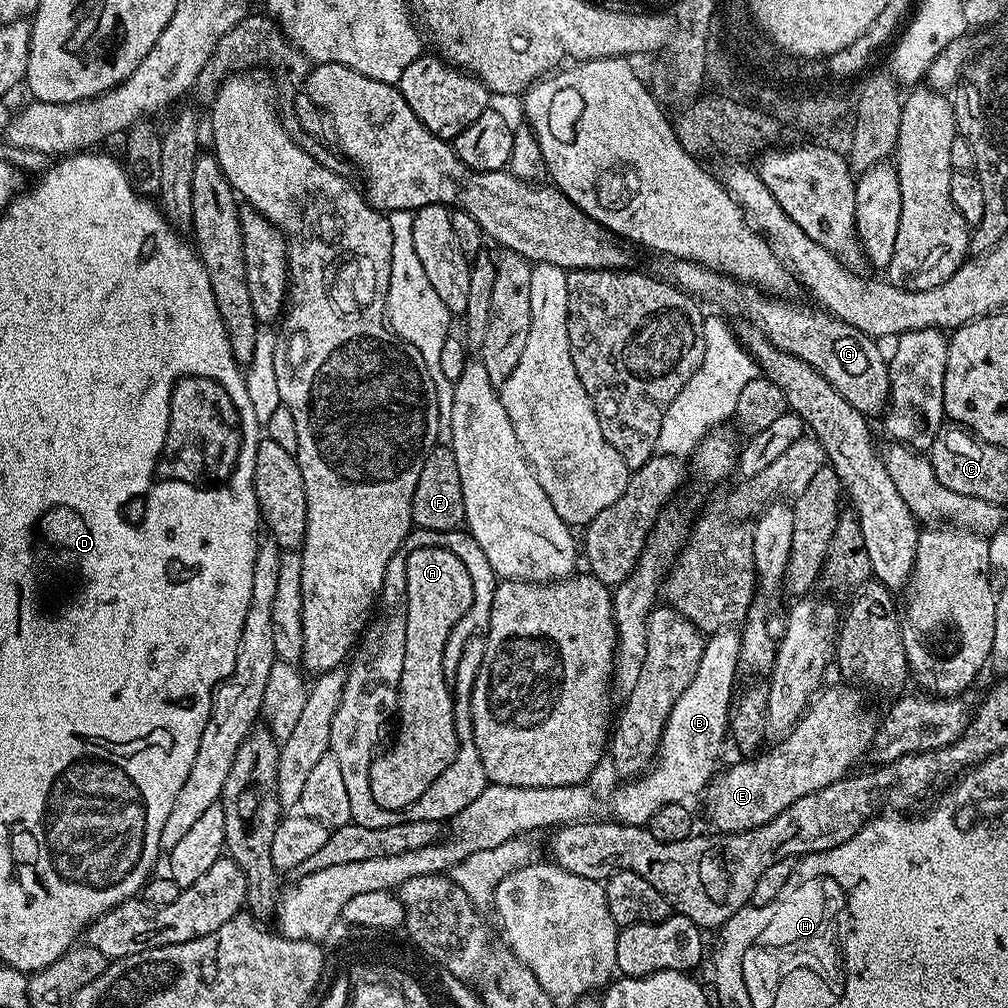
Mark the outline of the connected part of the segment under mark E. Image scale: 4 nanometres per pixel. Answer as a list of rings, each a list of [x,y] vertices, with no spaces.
[[[825,687],[813,699],[808,711],[800,717],[795,728],[777,743],[780,745],[773,752],[765,751],[755,758],[744,758],[741,764],[734,765],[726,772],[721,771],[713,779],[706,789],[706,797],[708,796],[708,816],[712,819],[712,824],[716,827],[713,829],[717,833],[745,832],[762,826],[778,818],[778,814],[782,814],[786,806],[794,806],[798,798],[806,798],[806,794],[814,794],[814,790],[822,790],[833,784],[835,780],[843,780],[849,775],[848,767],[867,748],[869,751],[873,747],[878,735],[878,719],[876,720],[875,714],[864,705],[865,693],[859,687],[844,687],[848,688]]]

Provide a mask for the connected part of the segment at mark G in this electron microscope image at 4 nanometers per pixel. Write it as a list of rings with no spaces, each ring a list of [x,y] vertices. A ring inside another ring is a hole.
[[[752,294],[745,302],[747,319],[764,331],[775,348],[794,354],[802,362],[814,366],[854,410],[869,418],[879,417],[888,406],[888,360],[880,353],[873,337],[833,316],[831,312],[808,304],[791,304],[788,298],[769,298]],[[812,307],[812,308],[811,308]]]

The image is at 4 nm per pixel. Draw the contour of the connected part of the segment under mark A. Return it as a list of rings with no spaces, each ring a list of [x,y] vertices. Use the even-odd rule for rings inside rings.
[[[415,548],[413,552],[408,553],[404,595],[406,597],[404,609],[406,654],[402,658],[400,696],[396,699],[400,725],[396,728],[396,741],[385,752],[383,749],[368,768],[368,785],[374,802],[378,802],[380,808],[391,812],[403,812],[415,800],[422,798],[422,794],[430,790],[430,782],[434,782],[434,778],[438,778],[438,774],[442,774],[442,770],[446,770],[446,766],[456,757],[460,739],[456,736],[454,693],[444,667],[444,651],[453,626],[470,610],[474,598],[474,586],[458,554],[445,548]]]

